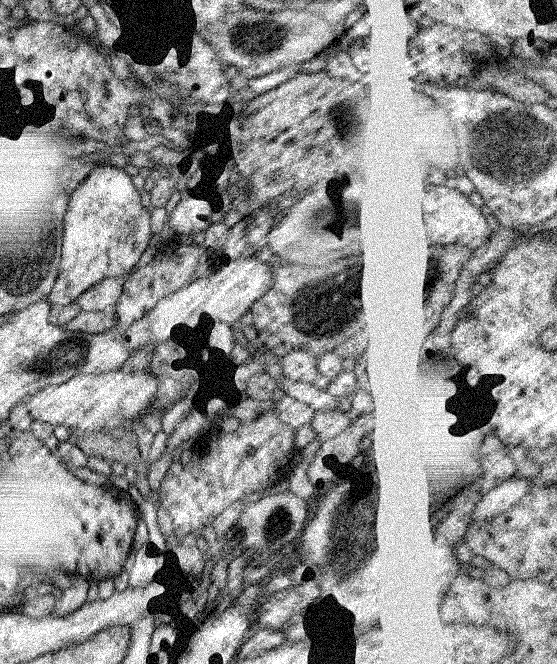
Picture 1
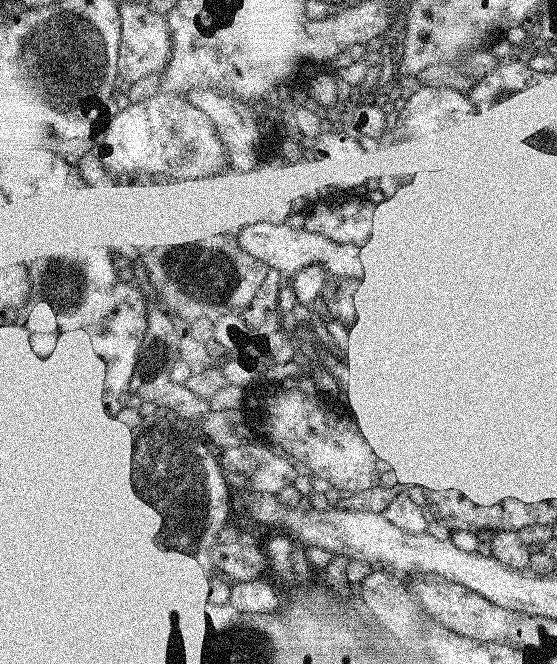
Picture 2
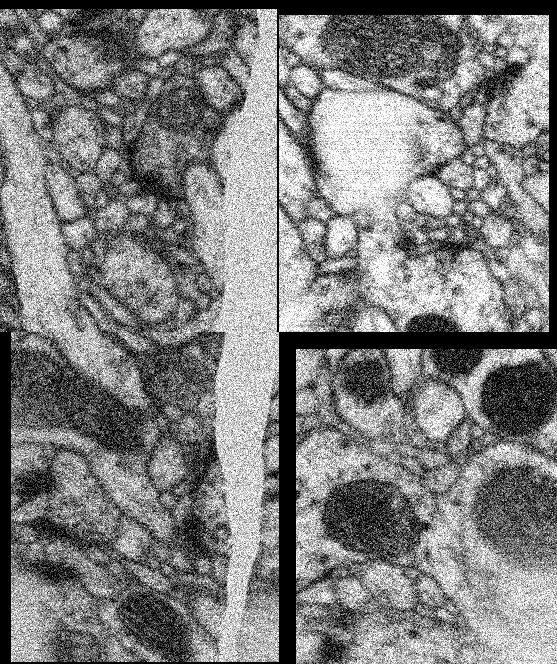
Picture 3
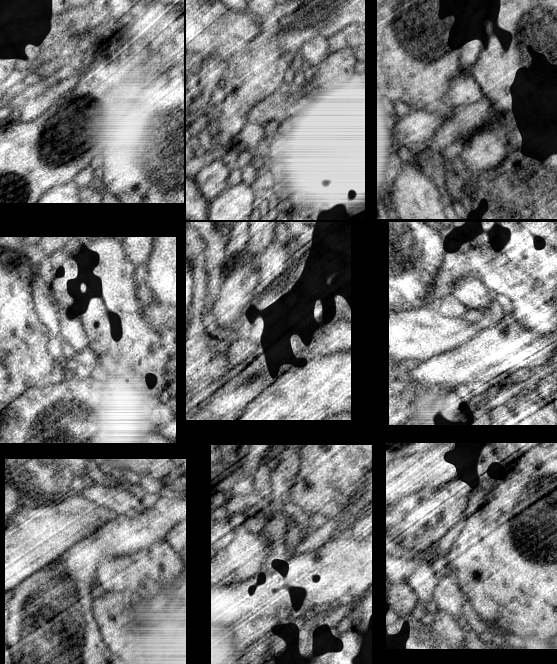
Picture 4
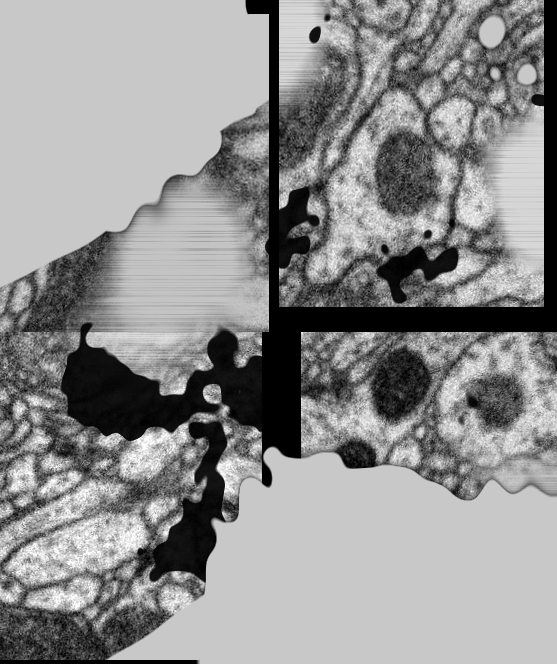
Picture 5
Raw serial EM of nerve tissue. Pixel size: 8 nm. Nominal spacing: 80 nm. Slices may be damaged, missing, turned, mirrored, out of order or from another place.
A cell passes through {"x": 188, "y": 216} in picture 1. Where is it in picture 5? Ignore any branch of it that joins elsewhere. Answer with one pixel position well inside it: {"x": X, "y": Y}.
{"x": 451, "y": 122}

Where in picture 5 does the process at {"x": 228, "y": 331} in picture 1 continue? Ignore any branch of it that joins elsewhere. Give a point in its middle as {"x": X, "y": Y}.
{"x": 475, "y": 204}

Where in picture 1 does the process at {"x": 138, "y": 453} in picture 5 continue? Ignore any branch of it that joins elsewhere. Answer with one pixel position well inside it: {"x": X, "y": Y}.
{"x": 145, "y": 565}

